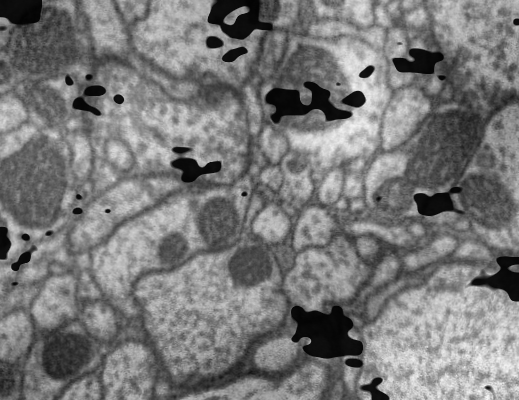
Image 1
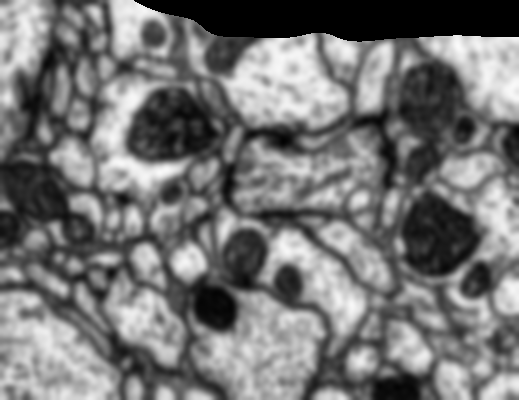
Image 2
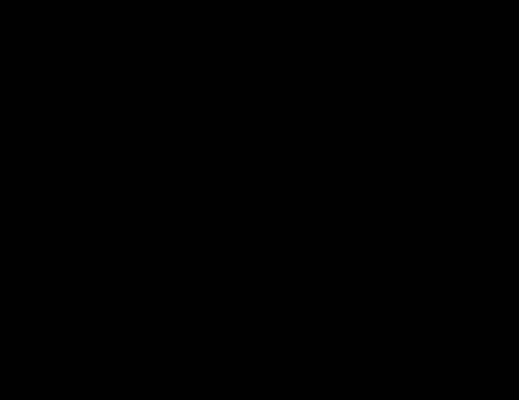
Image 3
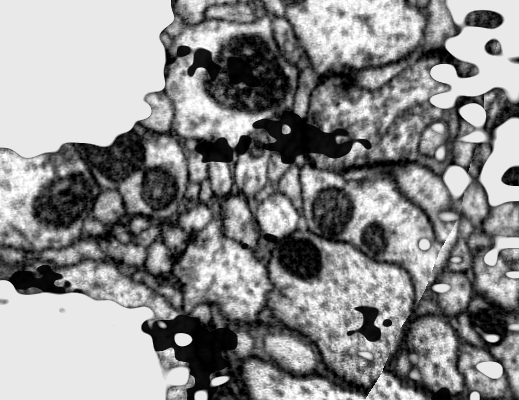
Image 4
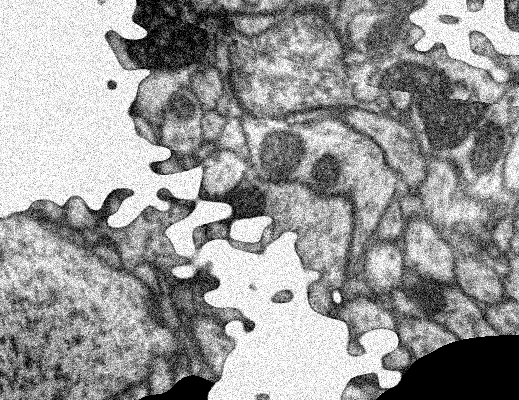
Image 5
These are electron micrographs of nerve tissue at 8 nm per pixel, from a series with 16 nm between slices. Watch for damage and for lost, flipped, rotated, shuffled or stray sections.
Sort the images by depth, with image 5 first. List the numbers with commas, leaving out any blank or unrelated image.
5, 4, 2, 1

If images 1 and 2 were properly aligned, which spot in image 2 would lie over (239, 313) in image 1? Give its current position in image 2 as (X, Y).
(233, 361)

